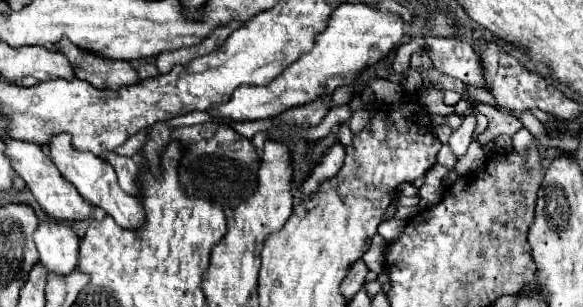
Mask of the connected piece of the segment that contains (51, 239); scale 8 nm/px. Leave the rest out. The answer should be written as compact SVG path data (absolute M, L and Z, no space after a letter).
M54 220L40 222L38 228L36 228L36 232L34 232L34 242L36 242L38 254L40 254L40 262L50 272L70 274L78 266L78 244L80 244L80 238L78 238L78 234L74 232L74 228L70 224L64 224L64 222L58 224Z

